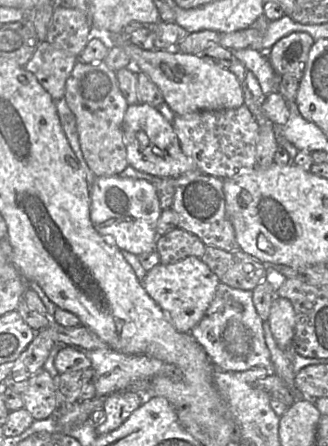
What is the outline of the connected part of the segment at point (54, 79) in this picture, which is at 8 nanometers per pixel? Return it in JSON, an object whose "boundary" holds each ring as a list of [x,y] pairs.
{"boundary":[[[41,41],[25,69],[31,72],[54,101],[64,98],[66,82],[79,57]]]}

